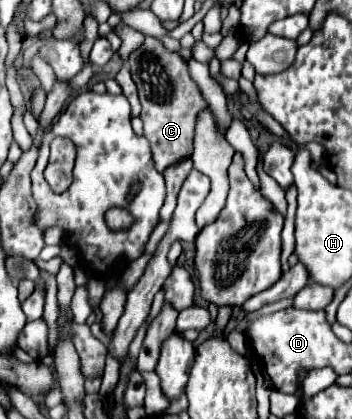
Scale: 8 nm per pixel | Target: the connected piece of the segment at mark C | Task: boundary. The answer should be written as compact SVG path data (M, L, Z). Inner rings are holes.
M146 37L144 45L130 55L128 65L142 103L140 119L144 121L144 137L152 145L156 169L162 173L166 167L192 155L196 115L208 103L200 95L196 83L190 79L186 61L180 55L166 51L156 37Z

